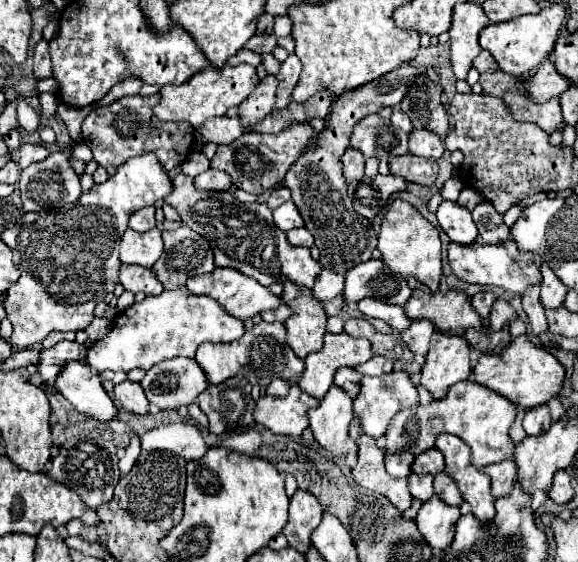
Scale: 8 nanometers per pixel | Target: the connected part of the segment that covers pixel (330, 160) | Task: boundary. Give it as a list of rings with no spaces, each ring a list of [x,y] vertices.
[[[403,65],[379,77],[377,81],[371,81],[369,85],[337,97],[335,107],[325,121],[325,131],[317,137],[317,149],[309,149],[285,177],[285,187],[291,189],[293,203],[297,205],[305,227],[315,237],[315,245],[321,251],[319,263],[333,273],[345,275],[345,271],[349,271],[353,265],[369,261],[373,249],[377,247],[377,233],[371,221],[355,213],[353,201],[347,195],[347,183],[341,171],[341,155],[349,147],[349,135],[363,117],[377,113],[383,107],[397,107],[417,75],[423,75],[423,69]]]

